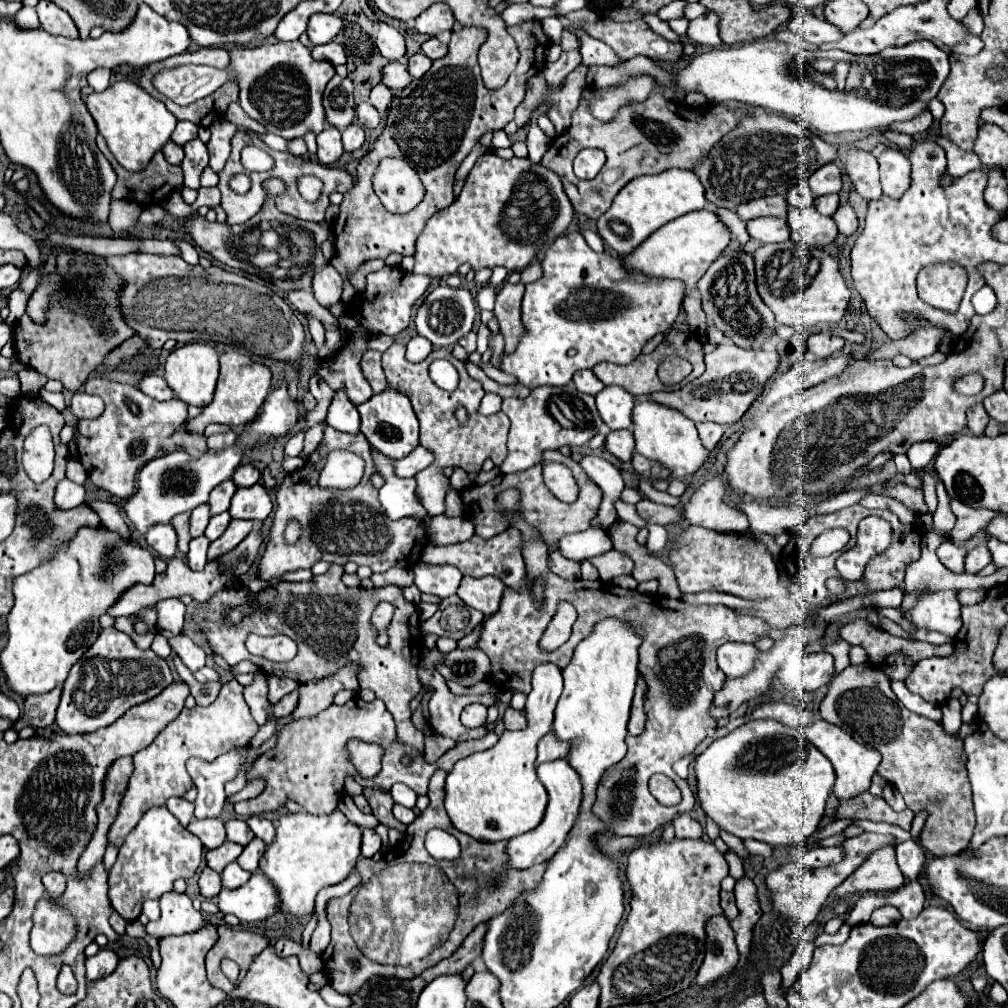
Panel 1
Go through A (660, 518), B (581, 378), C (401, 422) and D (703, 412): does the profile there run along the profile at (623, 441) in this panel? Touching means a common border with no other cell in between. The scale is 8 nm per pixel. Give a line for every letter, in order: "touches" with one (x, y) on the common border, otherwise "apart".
A: apart
B: apart
C: apart
D: apart

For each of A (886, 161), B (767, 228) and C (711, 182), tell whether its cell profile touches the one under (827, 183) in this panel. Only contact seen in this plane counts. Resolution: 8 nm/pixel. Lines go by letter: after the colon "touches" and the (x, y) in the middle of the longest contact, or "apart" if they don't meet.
A: apart
B: apart
C: touches (819, 168)

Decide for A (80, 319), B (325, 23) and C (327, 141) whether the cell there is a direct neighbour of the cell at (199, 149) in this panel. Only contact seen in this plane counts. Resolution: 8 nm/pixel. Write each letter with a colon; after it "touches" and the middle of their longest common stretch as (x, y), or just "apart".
A: apart
B: apart
C: apart

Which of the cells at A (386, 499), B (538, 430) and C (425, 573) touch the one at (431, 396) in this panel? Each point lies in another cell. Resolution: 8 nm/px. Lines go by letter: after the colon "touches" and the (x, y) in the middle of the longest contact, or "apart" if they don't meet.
A: touches (424, 508)
B: touches (507, 436)
C: apart

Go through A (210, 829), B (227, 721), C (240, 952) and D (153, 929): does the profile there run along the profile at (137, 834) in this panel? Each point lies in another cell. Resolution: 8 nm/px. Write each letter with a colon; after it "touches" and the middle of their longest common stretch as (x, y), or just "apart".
A: touches (195, 835)
B: touches (139, 820)
C: apart
D: touches (165, 893)

